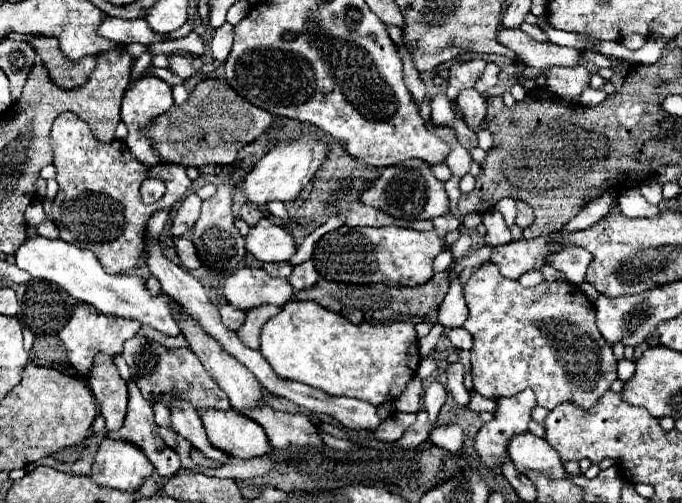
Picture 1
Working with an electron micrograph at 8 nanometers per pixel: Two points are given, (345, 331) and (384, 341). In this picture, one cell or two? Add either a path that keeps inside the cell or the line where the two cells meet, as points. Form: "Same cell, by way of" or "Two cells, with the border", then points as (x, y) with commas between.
Same cell, by way of (363, 342)

